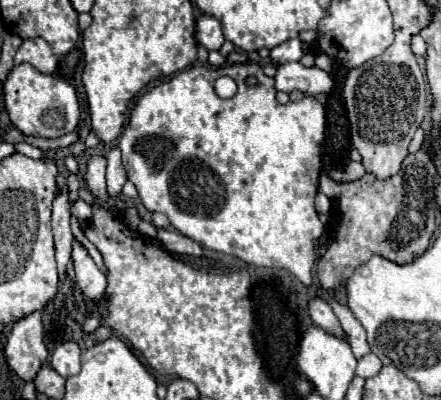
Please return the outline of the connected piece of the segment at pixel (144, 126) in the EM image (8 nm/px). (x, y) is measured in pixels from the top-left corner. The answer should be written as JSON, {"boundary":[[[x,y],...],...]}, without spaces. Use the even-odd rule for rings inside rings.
{"boundary":[[[226,64],[220,68],[212,68],[212,66],[190,66],[178,74],[174,74],[172,78],[160,82],[158,86],[154,86],[152,90],[148,90],[146,94],[142,94],[138,98],[138,104],[134,106],[132,114],[130,114],[130,122],[124,130],[124,134],[120,136],[120,150],[122,150],[122,162],[128,174],[128,180],[136,186],[138,196],[142,200],[142,204],[150,210],[150,212],[162,212],[168,216],[170,224],[184,236],[200,242],[204,248],[216,250],[216,252],[224,252],[224,254],[232,254],[238,256],[240,260],[254,264],[254,266],[274,266],[274,268],[286,268],[290,270],[302,284],[310,286],[312,284],[312,266],[316,260],[316,252],[314,252],[314,242],[324,234],[324,226],[318,220],[318,214],[314,210],[314,198],[318,192],[318,176],[322,171],[322,140],[324,140],[324,130],[326,130],[326,116],[324,116],[324,106],[314,98],[314,96],[304,96],[298,102],[288,102],[286,106],[278,104],[276,96],[274,96],[274,80],[264,76],[262,68],[256,64]],[[220,76],[232,76],[232,80],[238,84],[238,92],[234,98],[230,100],[222,100],[216,96],[214,92],[214,82]],[[254,76],[258,80],[256,86],[246,84],[246,78]]]}

